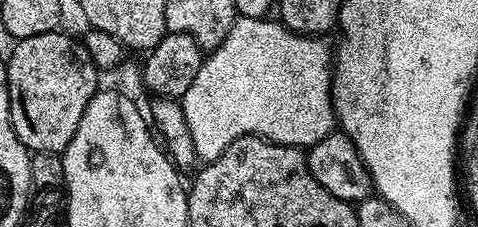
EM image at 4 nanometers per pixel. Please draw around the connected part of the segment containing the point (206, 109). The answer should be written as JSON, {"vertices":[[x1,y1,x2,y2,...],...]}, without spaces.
{"vertices":[[238,16,224,42,203,59,196,78,192,78,192,86,180,97,199,161,220,158,226,147,241,136,263,136,277,144,293,144,306,150,335,131,334,107,330,101,332,48,324,41,316,36,299,36,274,18,257,20]]}

